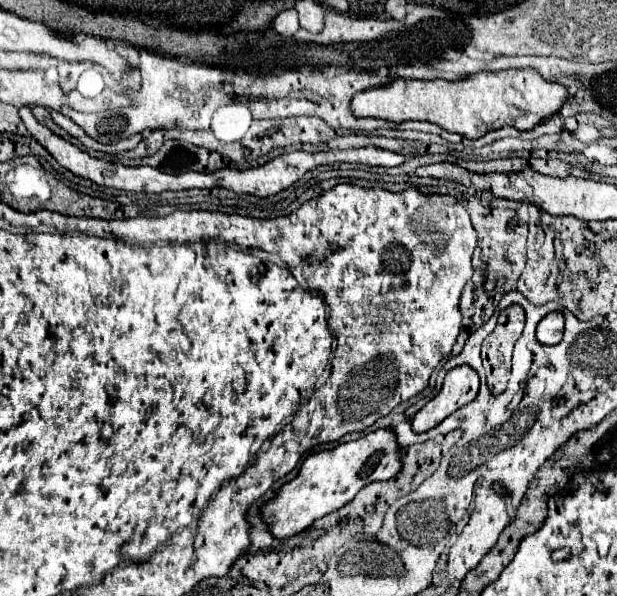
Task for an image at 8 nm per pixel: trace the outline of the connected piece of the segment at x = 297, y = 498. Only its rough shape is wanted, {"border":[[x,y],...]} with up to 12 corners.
{"border":[[391,429],[311,453],[263,507],[279,539],[401,471]]}

